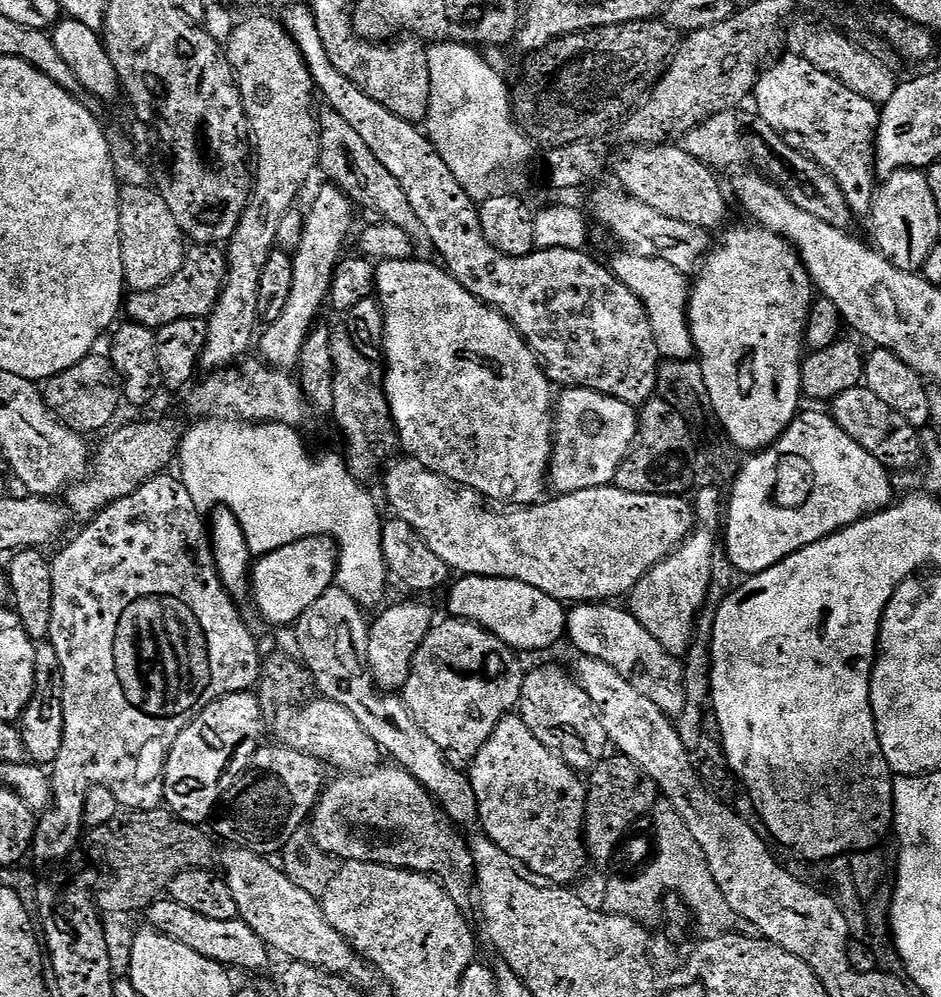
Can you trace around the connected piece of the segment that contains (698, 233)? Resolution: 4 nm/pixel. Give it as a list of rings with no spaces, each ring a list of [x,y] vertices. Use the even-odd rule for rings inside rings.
[[[616,186],[600,188],[593,194],[590,216],[602,227],[609,228],[628,247],[625,249],[631,255],[670,262],[674,270],[685,274],[695,273],[710,251],[709,229],[690,226],[690,222],[677,222],[675,218],[666,218],[666,214],[658,214],[658,210],[646,206],[646,202],[638,202],[638,198],[629,196]]]

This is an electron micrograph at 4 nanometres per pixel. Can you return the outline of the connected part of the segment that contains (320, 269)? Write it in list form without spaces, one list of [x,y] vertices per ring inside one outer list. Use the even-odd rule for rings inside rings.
[[[331,182],[323,186],[325,188],[312,200],[312,209],[304,216],[302,242],[298,242],[298,250],[292,256],[294,283],[290,289],[290,298],[278,322],[267,325],[258,336],[258,352],[259,348],[261,352],[259,355],[267,363],[285,370],[295,369],[299,365],[306,338],[317,327],[319,320],[316,319],[329,303],[334,270],[342,259],[340,247],[352,228],[352,199]]]

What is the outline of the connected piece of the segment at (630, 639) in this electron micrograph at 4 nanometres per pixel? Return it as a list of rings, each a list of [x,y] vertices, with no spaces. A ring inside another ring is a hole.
[[[612,602],[575,605],[568,612],[567,639],[572,639],[579,655],[589,656],[618,670],[618,674],[627,678],[634,690],[650,698],[658,710],[673,718],[680,716],[688,701],[683,663],[668,653],[661,642],[635,620],[627,607],[616,607],[620,606]]]

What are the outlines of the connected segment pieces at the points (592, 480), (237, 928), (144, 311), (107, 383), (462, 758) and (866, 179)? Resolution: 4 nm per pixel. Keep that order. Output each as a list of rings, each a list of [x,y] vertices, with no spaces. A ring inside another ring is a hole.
[[[589,388],[563,389],[554,404],[552,462],[548,466],[551,487],[556,487],[555,491],[560,494],[609,487],[616,479],[620,463],[637,443],[639,431],[638,412],[633,405]]]
[[[171,898],[155,900],[146,909],[147,916],[147,923],[156,931],[182,942],[182,946],[190,946],[190,950],[198,950],[198,954],[217,960],[219,964],[229,969],[245,968],[248,972],[260,972],[268,964],[268,956],[270,957],[268,945],[262,938],[258,938],[258,934],[254,934],[254,930],[250,930],[250,926],[246,926],[242,919],[206,918],[202,914],[194,914],[194,910],[186,910],[186,906],[174,902]]]
[[[202,244],[187,249],[184,265],[166,286],[158,286],[158,290],[132,292],[126,300],[127,319],[134,324],[158,330],[162,326],[170,326],[170,322],[178,322],[182,318],[199,320],[207,317],[216,307],[228,278],[228,258],[223,247],[214,244]]]
[[[93,354],[82,358],[82,362],[70,366],[70,370],[62,370],[62,374],[43,381],[42,391],[52,413],[68,428],[81,434],[103,433],[103,428],[115,418],[122,405],[120,375],[107,355]]]
[[[444,618],[441,624],[439,621],[428,631],[422,646],[418,646],[418,654],[414,654],[410,678],[402,689],[403,702],[422,734],[426,734],[426,738],[430,738],[430,742],[434,742],[434,746],[438,746],[438,750],[458,769],[464,770],[471,765],[478,750],[482,750],[490,734],[494,734],[494,726],[519,705],[526,667],[519,655],[509,652],[497,636],[482,626],[469,620]]]
[[[784,54],[784,57],[778,60],[767,70],[761,71],[760,81],[756,83],[756,115],[774,126],[774,130],[783,140],[794,146],[794,150],[816,160],[831,174],[834,182],[838,182],[838,186],[846,194],[853,217],[871,217],[873,200],[876,199],[878,189],[876,131],[880,125],[880,108],[874,102],[862,98],[862,94],[854,94],[854,90],[842,86],[842,82],[838,82],[830,74],[818,70],[818,66],[810,66],[810,62],[806,62],[801,56]]]

